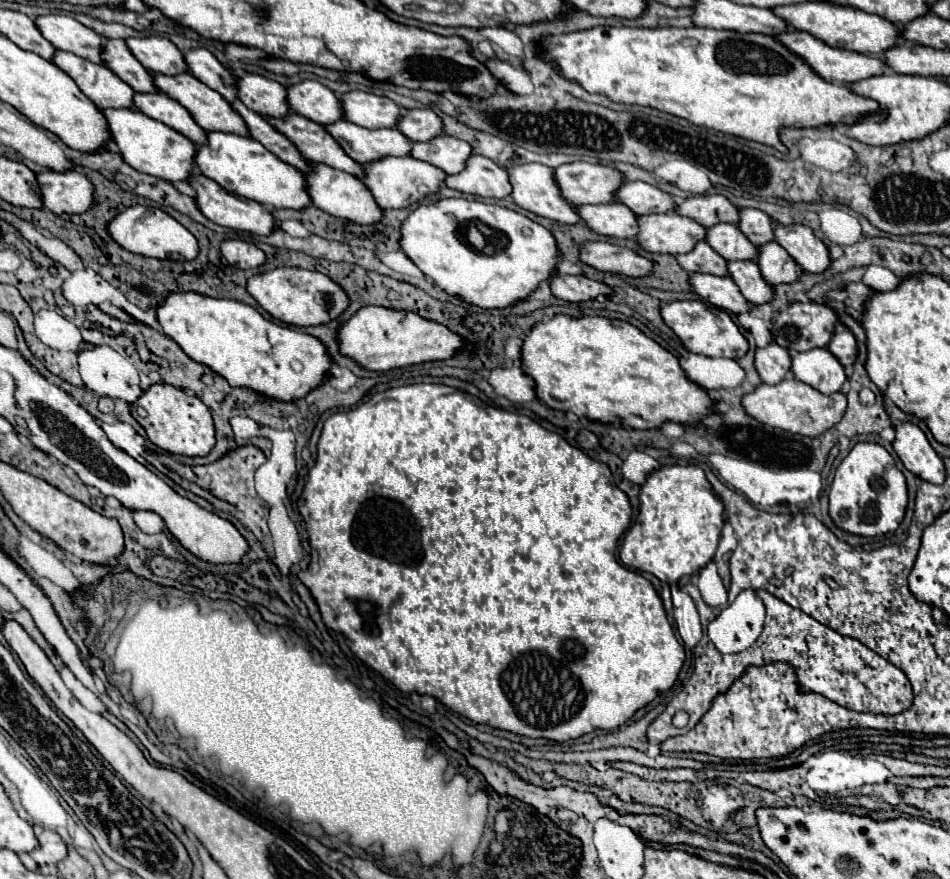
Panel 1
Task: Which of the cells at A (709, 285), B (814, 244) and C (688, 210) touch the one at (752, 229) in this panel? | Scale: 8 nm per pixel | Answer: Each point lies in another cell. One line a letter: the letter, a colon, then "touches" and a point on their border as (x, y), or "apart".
A: apart
B: touches (772, 232)
C: touches (737, 215)

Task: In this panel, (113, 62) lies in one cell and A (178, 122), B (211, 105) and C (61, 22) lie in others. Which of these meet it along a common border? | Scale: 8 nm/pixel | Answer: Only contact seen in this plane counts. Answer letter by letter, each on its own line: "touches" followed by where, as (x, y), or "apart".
A: touches (145, 92)
B: touches (152, 82)
C: touches (100, 50)

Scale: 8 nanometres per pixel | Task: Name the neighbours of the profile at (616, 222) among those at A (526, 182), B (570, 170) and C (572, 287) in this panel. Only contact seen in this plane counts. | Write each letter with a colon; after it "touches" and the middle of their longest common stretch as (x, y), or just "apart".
A: touches (576, 214)
B: touches (595, 204)
C: apart

